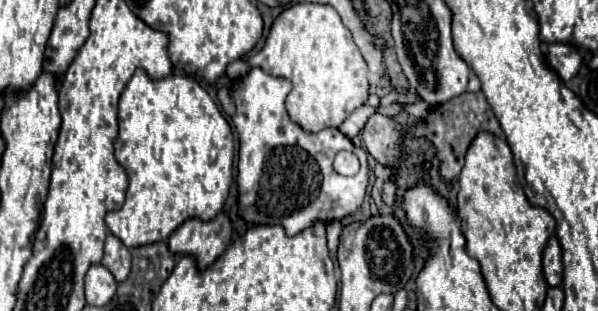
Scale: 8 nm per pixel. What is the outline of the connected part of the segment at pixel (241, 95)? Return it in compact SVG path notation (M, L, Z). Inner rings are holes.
M257 66L249 68L243 78L233 82L231 98L237 112L231 120L239 134L237 188L241 216L249 224L281 224L287 236L295 236L319 220L343 220L353 214L367 194L369 170L367 152L355 148L337 128L311 134L289 118L285 108L289 88L287 78L271 76ZM339 150L351 150L361 160L361 170L355 176L341 176L333 170L333 158Z

